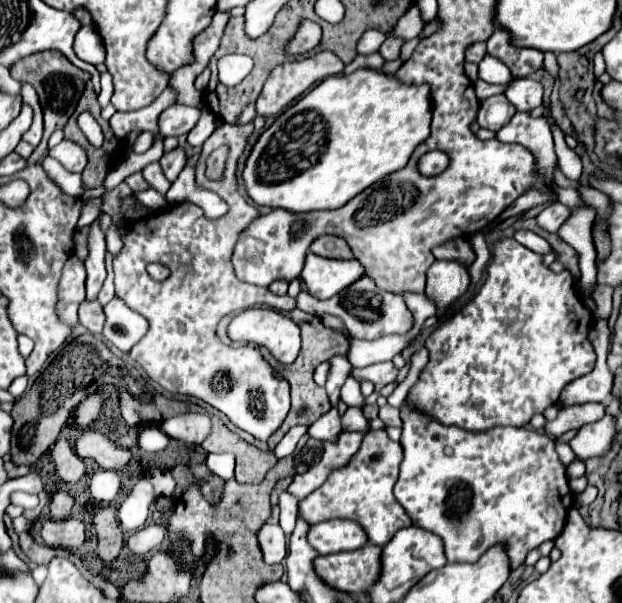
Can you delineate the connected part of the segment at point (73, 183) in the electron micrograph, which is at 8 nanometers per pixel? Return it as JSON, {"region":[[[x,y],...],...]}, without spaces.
{"region":[[[45,156],[41,166],[45,168],[45,172],[49,174],[51,180],[55,180],[65,194],[69,196],[75,196],[75,198],[91,198],[95,194],[95,190],[85,190],[83,188],[83,180],[81,180],[81,174],[73,174],[73,172],[67,172],[57,160],[53,160],[51,156]]]}

